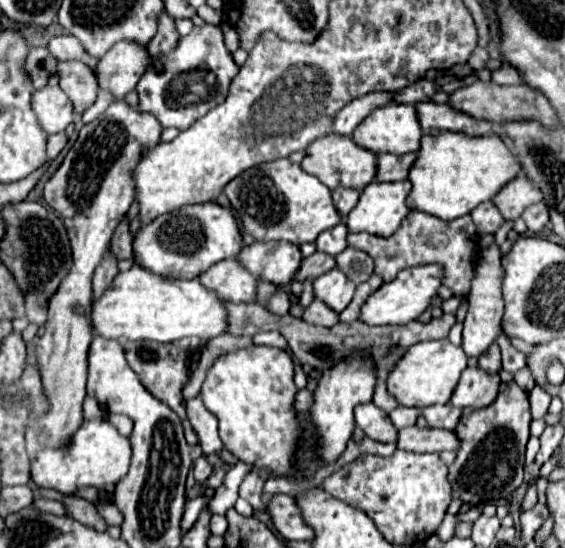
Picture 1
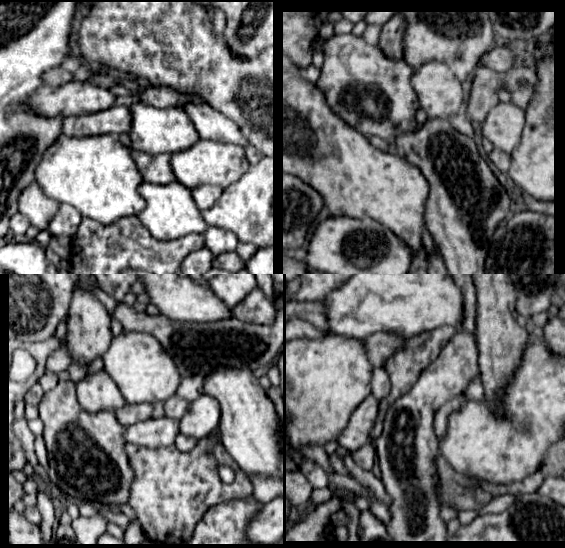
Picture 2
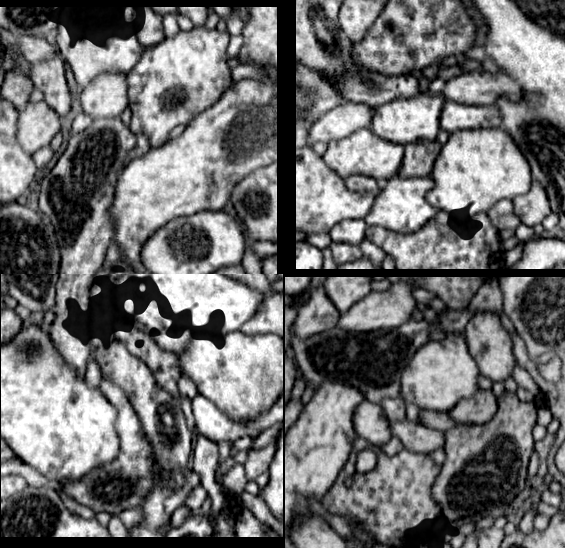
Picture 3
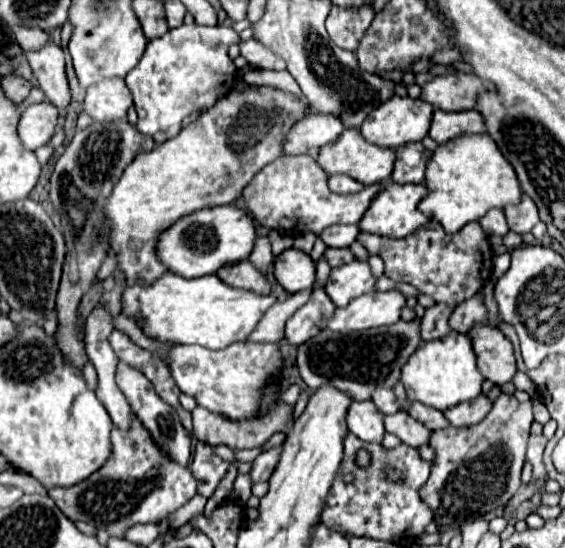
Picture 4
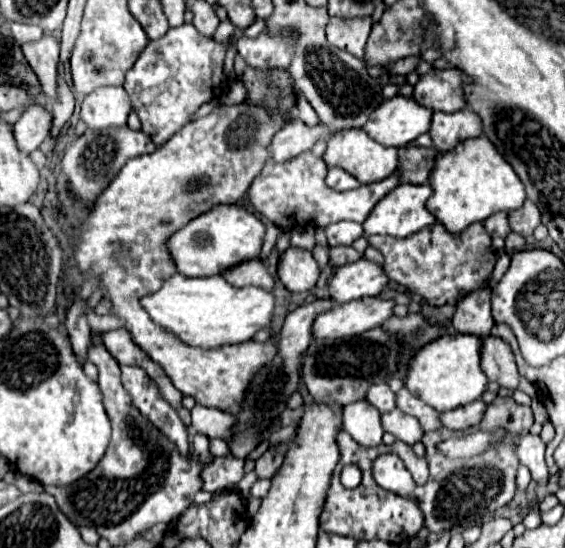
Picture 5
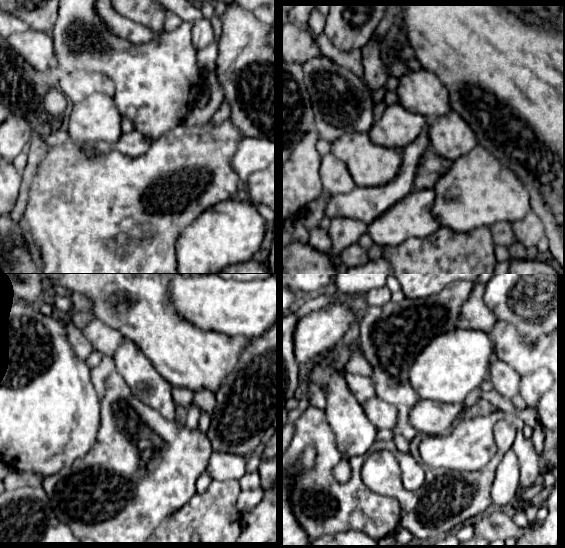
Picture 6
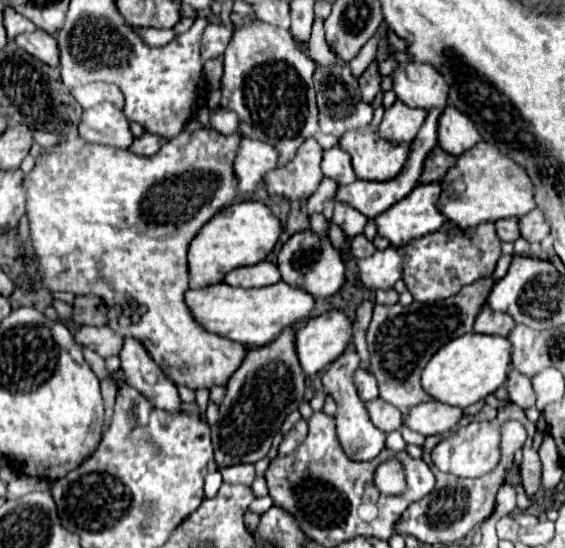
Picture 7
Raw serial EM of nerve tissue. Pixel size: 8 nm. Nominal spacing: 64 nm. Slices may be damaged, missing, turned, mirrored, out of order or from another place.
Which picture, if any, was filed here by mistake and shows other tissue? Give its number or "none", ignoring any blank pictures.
none

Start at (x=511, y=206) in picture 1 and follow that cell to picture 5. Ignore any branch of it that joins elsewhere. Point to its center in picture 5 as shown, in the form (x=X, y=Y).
(x=524, y=221)

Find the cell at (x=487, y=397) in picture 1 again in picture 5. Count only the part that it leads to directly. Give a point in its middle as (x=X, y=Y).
(x=471, y=415)

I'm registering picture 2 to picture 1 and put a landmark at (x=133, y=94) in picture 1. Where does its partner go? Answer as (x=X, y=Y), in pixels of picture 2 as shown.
(x=420, y=106)

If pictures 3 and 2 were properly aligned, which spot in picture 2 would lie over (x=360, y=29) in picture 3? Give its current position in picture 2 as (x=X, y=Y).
(x=207, y=37)

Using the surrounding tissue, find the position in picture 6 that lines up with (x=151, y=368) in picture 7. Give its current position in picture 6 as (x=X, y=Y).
(x=144, y=362)

